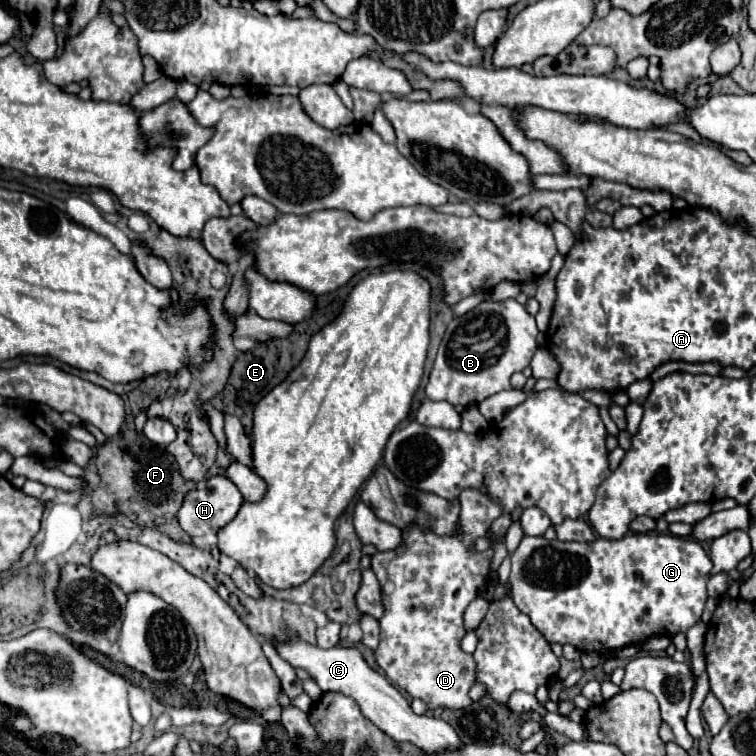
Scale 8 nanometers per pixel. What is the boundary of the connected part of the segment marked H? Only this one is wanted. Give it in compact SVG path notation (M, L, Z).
M213 476L207 480L205 488L187 492L187 496L183 498L183 504L177 512L177 522L191 538L199 538L209 532L217 532L227 522L231 522L235 518L235 514L239 512L241 504L243 504L241 492L237 492L237 488L233 488L233 484L229 484L229 480L225 480L225 476Z

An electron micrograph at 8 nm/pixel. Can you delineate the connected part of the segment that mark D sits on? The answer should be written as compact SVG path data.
M465 490L461 492L461 514L457 522L455 536L437 536L433 532L423 532L417 524L411 524L403 532L403 544L389 552L375 552L371 556L371 570L375 572L381 584L383 598L383 616L381 642L375 650L377 664L385 670L387 678L399 688L407 690L409 696L421 698L429 710L435 708L467 708L473 700L469 698L471 686L475 680L475 660L471 654L461 650L461 638L467 634L463 624L463 612L479 594L479 588L491 580L491 558L493 548L485 552L475 550L475 540L483 538L489 530L489 524L501 516L501 506L485 500L479 492Z

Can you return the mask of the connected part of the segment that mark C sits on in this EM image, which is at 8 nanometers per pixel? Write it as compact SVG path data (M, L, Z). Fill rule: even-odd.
M293 636L285 642L275 644L277 654L287 660L293 668L303 668L323 692L341 692L349 698L353 698L359 706L365 718L369 718L379 730L383 730L389 738L395 742L411 742L417 744L427 754L443 754L443 752L455 752L463 748L463 742L453 726L449 726L441 718L433 716L417 716L409 702L403 698L403 694L393 688L393 684L377 670L369 668L369 664L363 660L361 652L357 648L343 648L333 646L329 650L323 650L319 646L313 646L299 636Z

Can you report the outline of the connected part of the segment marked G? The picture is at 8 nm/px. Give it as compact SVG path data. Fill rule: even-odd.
M629 532L621 540L605 540L597 538L593 542L559 542L559 540L545 540L543 536L525 536L519 544L519 548L511 554L511 576L509 576L509 588L511 588L511 598L515 606L531 618L531 624L545 636L549 644L571 644L581 652L599 652L603 650L617 650L623 646L639 646L651 636L663 634L673 638L679 632L687 632L693 624L701 620L701 612L707 600L707 580L711 576L711 560L701 548L699 542L695 540L683 540L677 536L669 534L637 534Z

